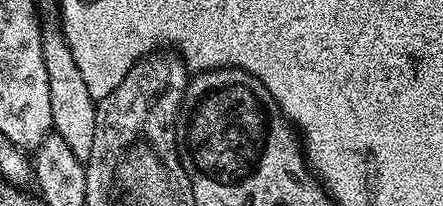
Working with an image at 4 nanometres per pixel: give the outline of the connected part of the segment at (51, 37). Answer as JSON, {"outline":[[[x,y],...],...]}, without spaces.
{"outline":[[[44,22],[41,53],[45,53],[45,69],[49,73],[49,109],[51,110],[52,128],[73,149],[73,157],[87,160],[93,153],[93,133],[95,132],[96,100],[92,99],[89,89],[85,89],[85,81],[81,77],[81,69],[77,69],[77,61],[73,61],[71,47],[65,41],[62,26],[58,22]]]}

